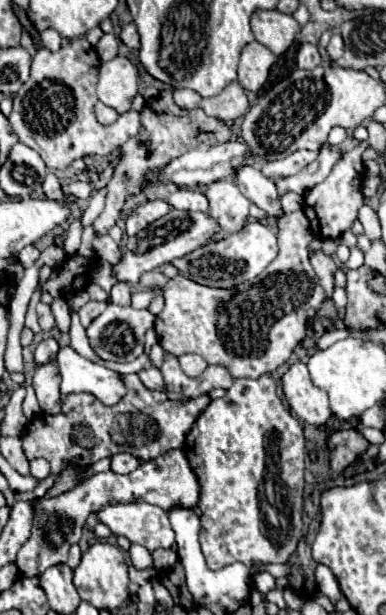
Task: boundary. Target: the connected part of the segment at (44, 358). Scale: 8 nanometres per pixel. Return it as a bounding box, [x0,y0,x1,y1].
[34,339,58,365]

